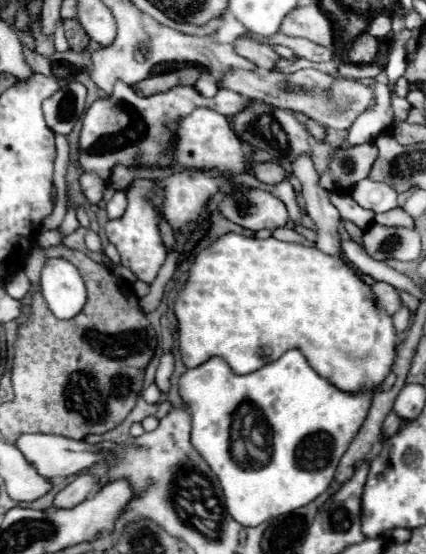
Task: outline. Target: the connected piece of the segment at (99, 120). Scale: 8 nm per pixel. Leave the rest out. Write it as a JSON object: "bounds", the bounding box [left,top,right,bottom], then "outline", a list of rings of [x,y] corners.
{"bounds":[79,81,251,181],"outline":[[[117,81],[109,97],[97,99],[83,117],[83,127],[79,135],[79,167],[87,173],[97,173],[103,181],[109,181],[111,169],[115,165],[153,165],[167,167],[173,163],[173,147],[177,139],[177,121],[187,117],[195,107],[209,107],[225,117],[235,115],[251,101],[235,91],[219,89],[211,99],[199,95],[195,87],[173,87],[165,93],[155,93],[153,97],[137,95],[129,85]]]}

